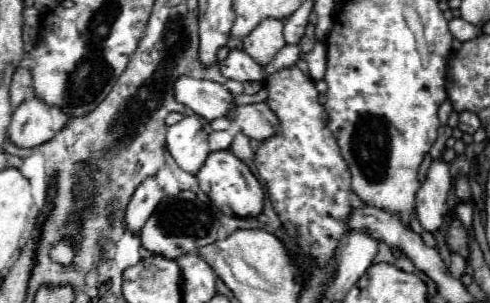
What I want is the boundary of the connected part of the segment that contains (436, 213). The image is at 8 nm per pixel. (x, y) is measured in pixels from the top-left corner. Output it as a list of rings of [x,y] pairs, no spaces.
[[[434,159],[426,179],[416,193],[416,215],[426,231],[436,231],[448,213],[448,191],[452,187],[450,167],[442,159]]]

